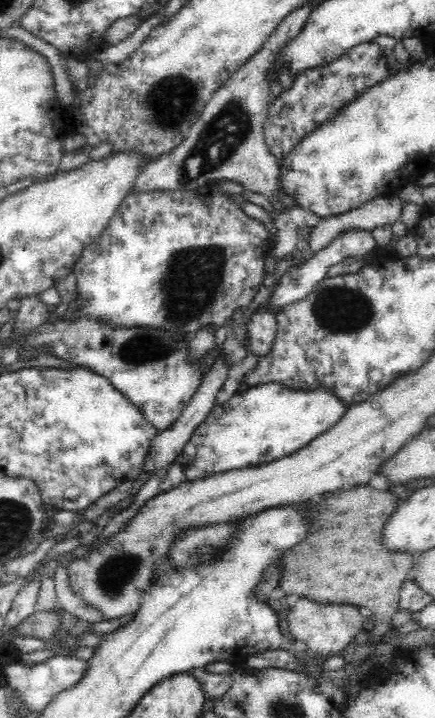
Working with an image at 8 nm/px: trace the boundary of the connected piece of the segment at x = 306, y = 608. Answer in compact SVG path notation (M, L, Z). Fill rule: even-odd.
M300 598L287 615L288 626L293 640L302 640L308 644L308 648L316 654L334 654L344 650L350 642L361 632L364 618L358 606L334 605L318 606L316 602L310 602L308 598Z

